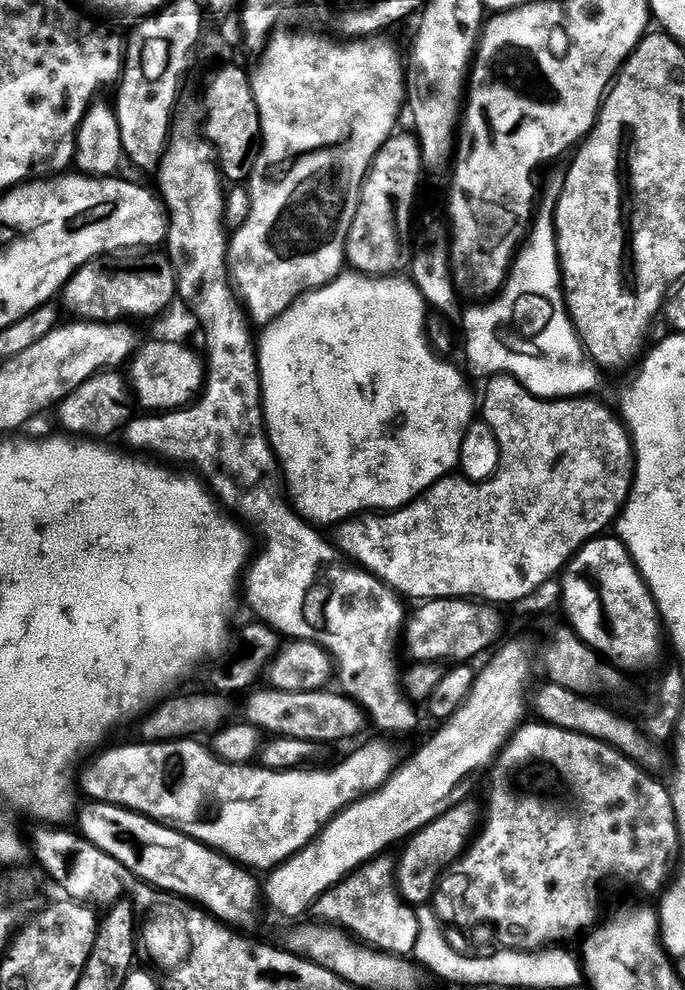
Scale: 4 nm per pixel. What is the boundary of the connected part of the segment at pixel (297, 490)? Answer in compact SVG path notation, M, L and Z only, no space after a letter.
M348 270L337 276L332 283L300 296L279 318L263 329L265 338L272 340L272 345L262 352L262 368L270 389L272 451L276 453L277 461L286 477L286 492L287 488L289 492L287 495L294 501L295 511L305 520L316 522L319 516L332 520L336 515L340 515L340 518L352 518L357 514L387 514L404 508L424 495L439 480L457 471L462 442L477 415L478 400L477 397L476 400L472 397L463 374L454 365L447 364L448 360L433 348L428 334L429 319L429 309L411 279L400 274L366 276L362 272Z

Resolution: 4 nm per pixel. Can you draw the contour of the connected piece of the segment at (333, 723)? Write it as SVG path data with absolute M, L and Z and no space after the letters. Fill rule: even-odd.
M264 686L247 697L248 706L244 710L243 719L269 737L302 738L306 742L321 746L336 744L339 740L352 740L355 736L363 737L364 720L366 724L364 709L349 696L332 691L283 692Z

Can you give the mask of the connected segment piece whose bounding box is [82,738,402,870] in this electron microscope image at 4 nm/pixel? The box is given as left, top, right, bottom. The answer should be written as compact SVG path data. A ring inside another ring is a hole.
M196 738L124 744L121 748L95 757L96 762L89 768L85 778L83 775L82 790L88 794L89 801L128 808L160 824L176 828L249 870L271 870L286 863L291 856L297 856L339 812L357 800L371 796L395 775L402 758L388 741L391 739L380 739L384 740L365 739L365 744L354 749L341 764L328 769L320 768L317 772L308 772L304 768L275 772L263 766L231 764L217 758L211 747L204 745L203 748L200 745L203 743Z

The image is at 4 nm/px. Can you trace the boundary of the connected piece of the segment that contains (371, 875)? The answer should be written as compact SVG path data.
M381 854L375 860L357 868L351 872L341 884L336 884L326 894L318 898L314 909L314 916L317 921L331 924L352 933L357 940L370 945L378 952L389 952L392 956L411 957L416 951L418 942L418 918L416 908L411 904L405 904L400 896L400 889L396 885L397 865L388 861L387 855Z

